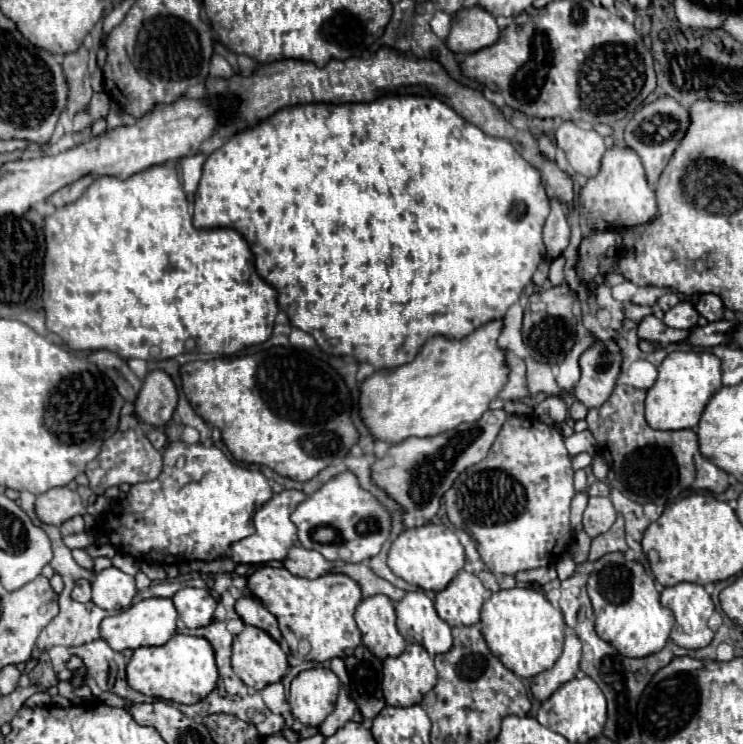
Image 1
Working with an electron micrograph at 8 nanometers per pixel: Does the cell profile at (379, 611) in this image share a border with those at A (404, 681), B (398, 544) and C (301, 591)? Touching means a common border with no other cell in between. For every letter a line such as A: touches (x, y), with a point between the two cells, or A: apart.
A: touches (397, 655)
B: apart
C: touches (356, 622)

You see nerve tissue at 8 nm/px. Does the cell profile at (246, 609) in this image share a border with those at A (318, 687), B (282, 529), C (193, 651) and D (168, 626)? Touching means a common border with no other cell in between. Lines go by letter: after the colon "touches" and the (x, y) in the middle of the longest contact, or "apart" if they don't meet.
A: apart
B: apart
C: apart
D: apart

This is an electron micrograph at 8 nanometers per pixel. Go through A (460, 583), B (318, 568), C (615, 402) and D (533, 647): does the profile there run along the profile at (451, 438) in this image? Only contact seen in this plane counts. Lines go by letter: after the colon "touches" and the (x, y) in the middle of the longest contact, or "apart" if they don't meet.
A: apart
B: apart
C: apart
D: apart

